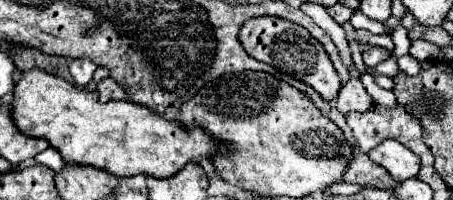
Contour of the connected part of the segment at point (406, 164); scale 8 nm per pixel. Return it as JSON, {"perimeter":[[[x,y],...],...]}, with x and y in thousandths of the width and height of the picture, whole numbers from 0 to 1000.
{"perimeter":[[[854,695],[837,735],[815,755],[815,785],[823,815],[845,825],[845,845],[854,845],[872,905],[894,905],[894,895],[921,885],[925,825],[929,825],[929,805],[916,765],[907,765],[898,735],[890,735],[885,715],[868,705],[868,695]]]}

